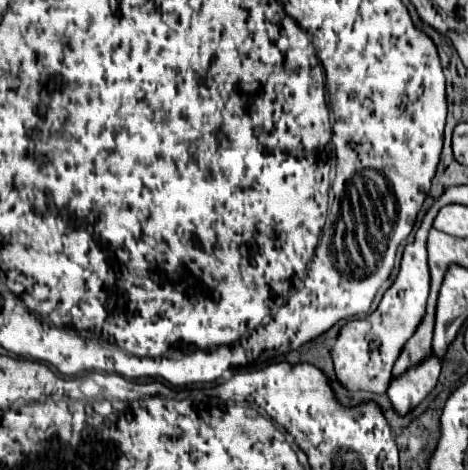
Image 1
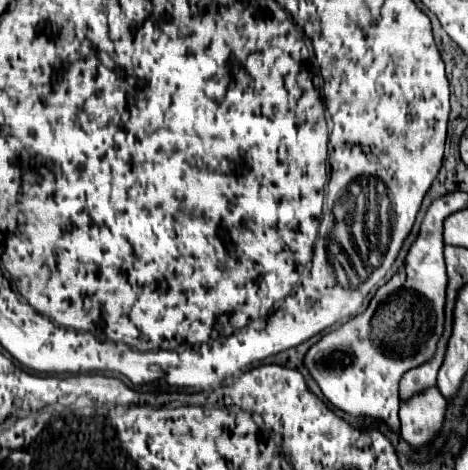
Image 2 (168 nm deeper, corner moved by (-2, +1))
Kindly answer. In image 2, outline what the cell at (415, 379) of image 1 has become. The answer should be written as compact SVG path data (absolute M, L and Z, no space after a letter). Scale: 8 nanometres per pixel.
M429 386L427 390L401 400L401 436L415 446L429 442L443 424L445 406L447 400L437 386Z

